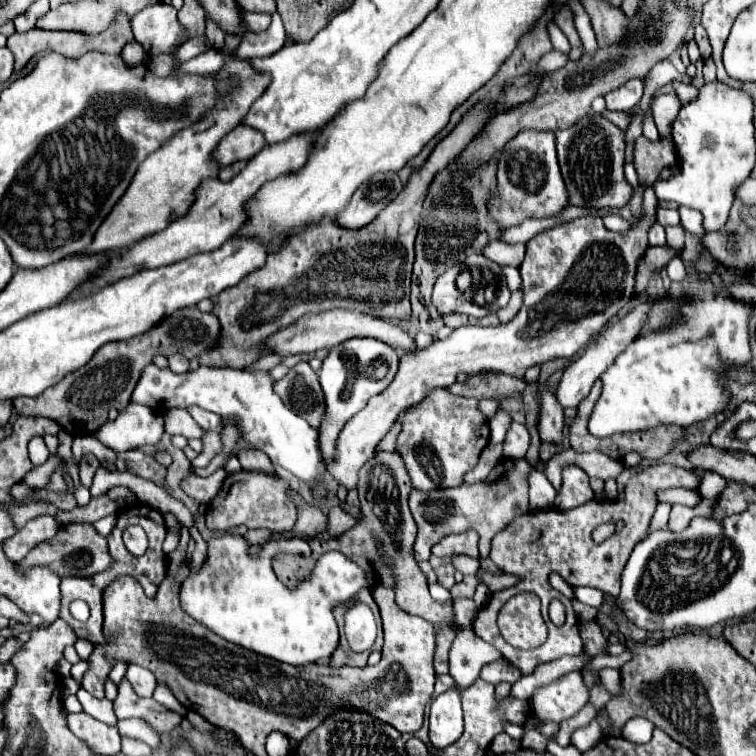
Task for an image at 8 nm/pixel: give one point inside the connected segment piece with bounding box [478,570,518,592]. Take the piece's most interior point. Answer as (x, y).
(495, 582)

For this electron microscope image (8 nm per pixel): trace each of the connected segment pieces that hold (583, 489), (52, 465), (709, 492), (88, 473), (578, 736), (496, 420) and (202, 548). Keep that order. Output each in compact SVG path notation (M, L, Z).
M578 466L562 468L562 488L558 490L554 506L558 510L570 510L592 498L594 498L594 492L588 484L588 474Z
M58 454L50 455L43 465L37 466L29 472L23 479L23 482L30 488L44 488L49 482L52 472L59 465L61 460Z
M706 470L698 492L702 494L702 498L712 500L712 502L718 502L718 498L720 498L720 494L722 494L724 488L726 488L726 478L718 476L718 474L712 472L712 470Z
M88 454L80 460L80 482L84 486L92 484L92 476L94 476L96 468L98 468L98 458L94 454Z
M597 715L588 726L578 728L570 737L570 743L585 752L598 744L600 739L599 716Z
M498 408L494 418L490 418L490 444L500 444L504 442L504 436L512 424L512 418L506 410Z
M195 524L190 529L190 535L196 542L195 550L190 558L190 562L194 564L194 568L200 568L204 564L204 560L207 554L207 544L203 540L202 536L198 532Z

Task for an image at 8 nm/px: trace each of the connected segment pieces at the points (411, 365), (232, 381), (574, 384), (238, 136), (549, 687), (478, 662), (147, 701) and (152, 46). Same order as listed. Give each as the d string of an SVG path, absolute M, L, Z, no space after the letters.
M582 216L564 226L554 230L542 232L526 244L526 258L522 262L520 276L522 276L522 292L524 304L516 318L508 324L500 324L496 328L482 328L482 326L462 326L454 330L444 342L434 342L424 350L406 352L400 356L400 368L394 376L394 382L378 396L374 396L366 410L358 412L342 430L336 446L336 458L328 466L328 472L344 484L348 490L356 488L358 484L358 470L374 454L376 444L384 438L390 426L396 422L398 414L410 408L412 404L422 402L434 388L448 388L456 382L460 372L466 374L482 374L482 372L496 372L496 374L510 374L522 378L524 372L534 364L544 364L558 358L572 358L576 356L594 334L602 330L634 296L636 292L636 270L638 262L648 248L648 234L642 234L636 226L632 226L626 234L606 230L600 216Z
M148 364L134 388L132 400L154 410L186 408L198 404L218 416L238 416L238 426L242 428L242 438L258 450L264 450L272 462L290 470L294 476L314 484L326 474L318 450L318 432L288 410L278 394L272 390L272 378L266 372L248 372L232 368L198 368L194 372L170 374L170 370L156 368Z
M640 302L636 304L624 318L620 318L616 324L608 326L606 332L600 336L598 342L594 342L592 346L586 348L586 352L582 356L578 356L574 362L570 362L566 368L564 368L564 374L562 374L562 380L556 388L556 398L558 402L562 404L562 408L576 408L580 404L582 398L586 398L586 394L590 392L592 384L614 364L616 356L624 352L624 346L632 344L632 340L636 340L638 332L642 330L642 326L646 324L648 320L648 312L650 312L650 302Z
M238 126L228 136L222 138L218 150L214 150L214 158L218 160L220 166L230 166L238 160L250 160L264 146L266 140L258 130L250 126Z
M568 672L558 680L536 688L528 702L541 722L560 724L562 720L572 718L588 702L588 690L580 672Z
M472 628L458 630L458 638L450 650L450 674L460 688L470 686L470 682L478 678L482 666L496 660L502 660L502 654L488 642L482 642Z
M122 678L118 684L118 698L114 700L116 716L122 718L142 718L154 726L156 732L172 732L176 726L180 726L182 716L164 708L154 698L142 698L134 692L132 684Z
M154 4L132 18L136 42L150 54L168 54L188 40L186 30L170 4Z

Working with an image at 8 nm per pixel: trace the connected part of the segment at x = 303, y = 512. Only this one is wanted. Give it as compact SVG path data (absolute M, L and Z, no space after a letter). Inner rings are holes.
M290 490L290 496L298 506L298 522L296 522L296 526L291 531L277 533L273 538L286 540L307 536L308 539L311 539L314 536L318 536L318 534L324 534L328 530L328 516L322 510L306 504L294 490Z

